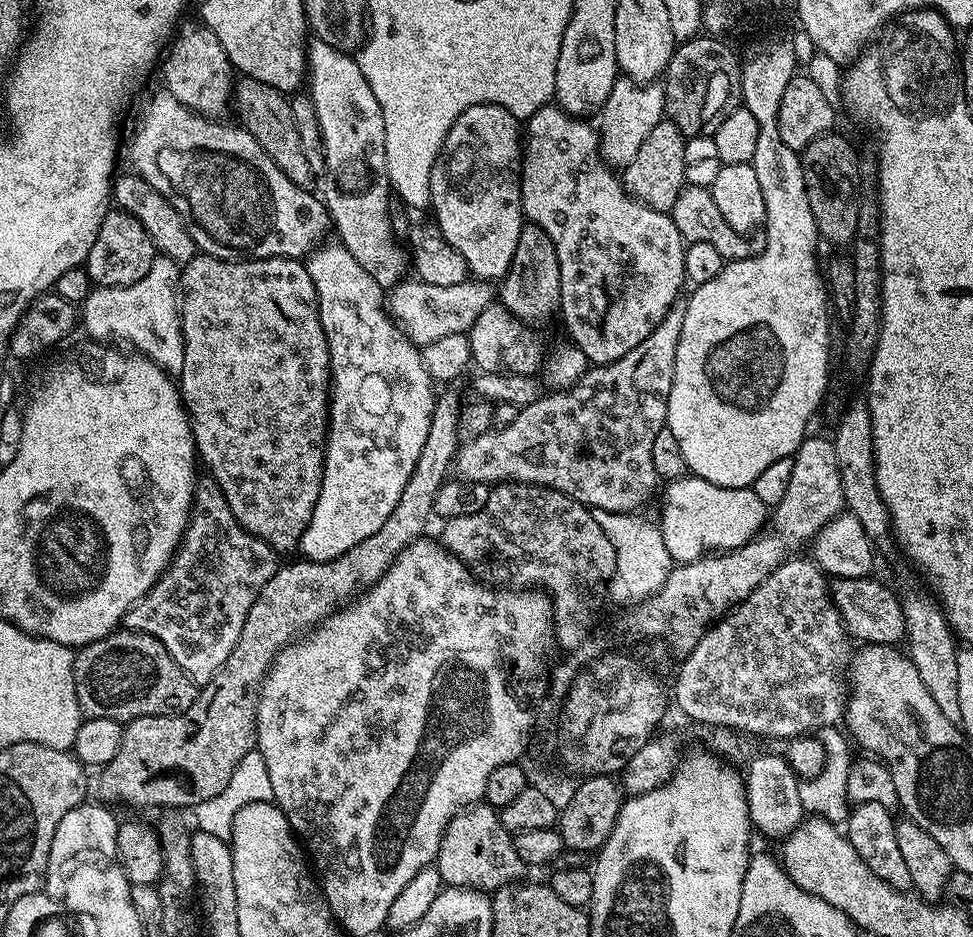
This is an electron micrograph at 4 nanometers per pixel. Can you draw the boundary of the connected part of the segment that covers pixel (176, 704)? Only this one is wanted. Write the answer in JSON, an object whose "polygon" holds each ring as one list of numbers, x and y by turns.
{"polygon":[[113,630,73,655,74,690,85,717,127,722,139,716,172,716,196,701,198,685,170,658,166,646,145,632]]}

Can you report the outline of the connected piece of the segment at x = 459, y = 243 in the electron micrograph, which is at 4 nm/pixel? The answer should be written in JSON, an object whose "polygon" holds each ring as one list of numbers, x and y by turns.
{"polygon":[[497,104,470,106,450,126,442,150,430,174,431,211,446,242,458,250,468,263,469,273,483,282,500,282,508,274,518,234,525,226,524,207,520,201,520,162,522,159,522,128,515,116]]}

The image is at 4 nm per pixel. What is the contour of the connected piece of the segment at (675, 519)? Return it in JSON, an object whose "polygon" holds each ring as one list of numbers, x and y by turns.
{"polygon":[[691,474,669,481,665,488,658,527,675,563,741,548,767,525,768,516,755,489,718,487]]}

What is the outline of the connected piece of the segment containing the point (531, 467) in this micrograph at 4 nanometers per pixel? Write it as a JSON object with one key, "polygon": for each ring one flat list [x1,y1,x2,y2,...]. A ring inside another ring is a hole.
{"polygon":[[677,302,670,306,666,318,650,333,645,340,638,342,630,354,622,354,609,364,598,364,589,367,581,376,576,379,575,384,567,390,552,390,547,394,541,394,534,402,530,402,524,408,521,408,518,418,514,418,512,424,502,424,493,426,487,432,478,434,473,440,463,441,456,449,456,458,454,461,454,476,457,480,466,482,478,482,495,486,497,484,507,484,515,482,518,484,543,484,545,488,553,488,562,494,572,496,578,503,587,506,589,509,601,508,607,512,627,512,629,514,640,510,640,507,652,496,652,491,658,485,658,477,654,470,654,438,666,427,668,419,668,395,670,386,674,382,674,358,676,357,676,347,678,338,682,338,682,318,684,317,684,304]]}

